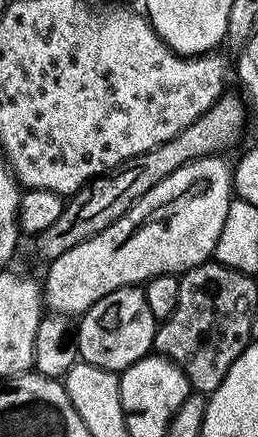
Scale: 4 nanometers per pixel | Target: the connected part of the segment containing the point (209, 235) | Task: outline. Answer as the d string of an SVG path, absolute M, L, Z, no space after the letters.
M197 158L176 168L104 232L68 248L64 256L49 263L45 305L56 314L81 316L104 296L125 286L145 284L161 274L181 276L185 270L211 261L234 194L234 171L224 159Z

